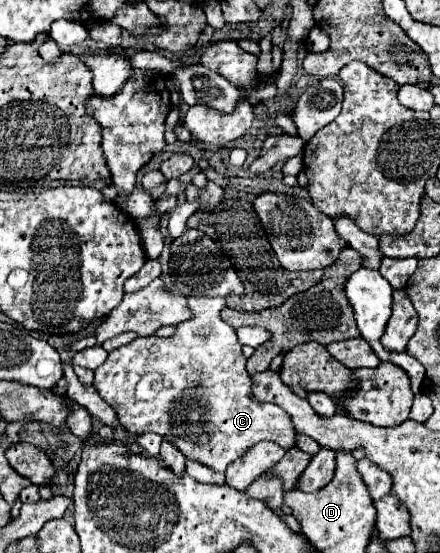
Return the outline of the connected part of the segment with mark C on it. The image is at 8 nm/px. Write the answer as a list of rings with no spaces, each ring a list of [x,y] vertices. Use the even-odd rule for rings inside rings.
[[[188,297],[186,301],[188,301],[188,307],[190,307],[190,311],[192,311],[192,317],[190,317],[188,321],[178,323],[172,337],[138,337],[138,339],[134,339],[132,343],[120,347],[120,349],[116,349],[116,351],[112,351],[112,353],[108,355],[108,359],[106,359],[98,369],[94,369],[94,387],[96,387],[96,391],[100,393],[100,397],[102,397],[110,407],[114,407],[114,411],[118,413],[120,423],[122,423],[130,433],[134,433],[134,435],[140,435],[140,433],[158,433],[158,435],[162,435],[168,443],[172,443],[176,449],[180,449],[182,455],[186,455],[188,459],[198,461],[198,463],[202,463],[202,465],[206,465],[206,467],[218,471],[218,473],[224,473],[226,467],[228,467],[232,461],[236,461],[236,459],[238,459],[242,453],[246,453],[252,445],[256,445],[256,443],[260,443],[260,441],[264,441],[264,439],[274,441],[274,443],[277,443],[280,447],[284,447],[285,450],[288,450],[288,447],[294,445],[294,441],[296,441],[294,425],[292,425],[292,421],[290,421],[290,417],[286,415],[284,409],[280,409],[278,405],[272,407],[270,403],[256,401],[256,397],[252,395],[252,383],[250,383],[250,375],[246,373],[246,367],[244,367],[244,365],[246,365],[246,357],[242,355],[242,345],[240,345],[240,341],[238,341],[238,337],[236,337],[236,331],[234,331],[226,321],[222,321],[220,315],[222,309],[226,307],[226,297]]]

